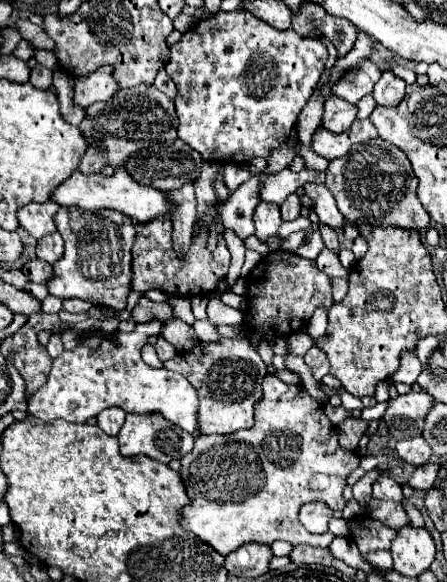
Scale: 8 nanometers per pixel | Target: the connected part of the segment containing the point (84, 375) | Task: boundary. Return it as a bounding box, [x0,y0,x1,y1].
[28,321,198,433]

